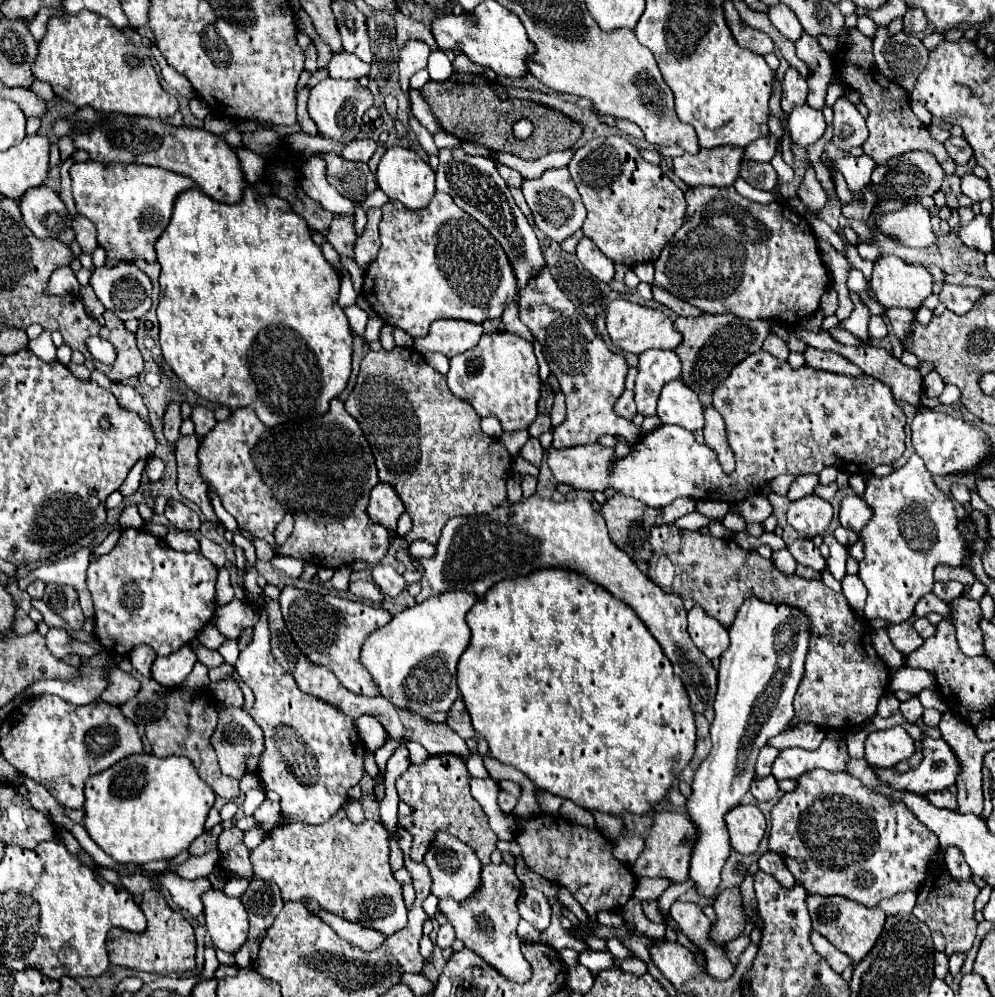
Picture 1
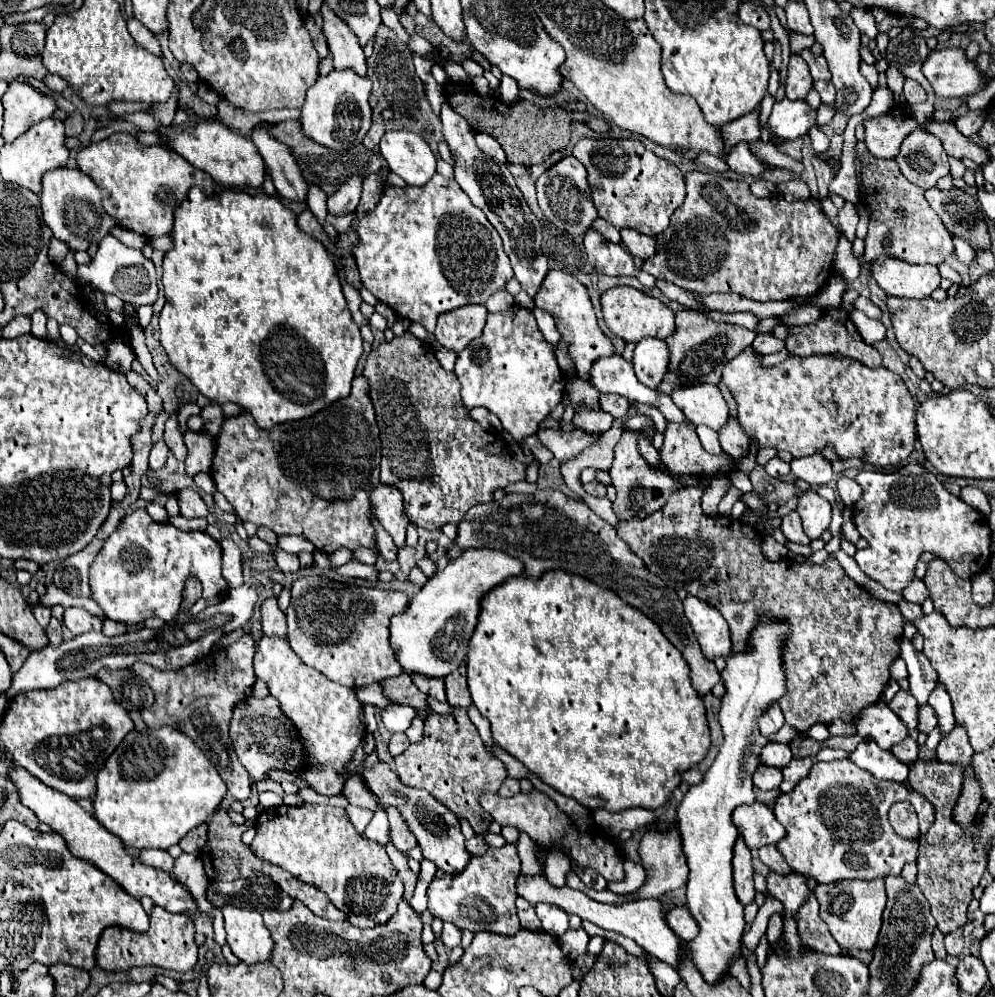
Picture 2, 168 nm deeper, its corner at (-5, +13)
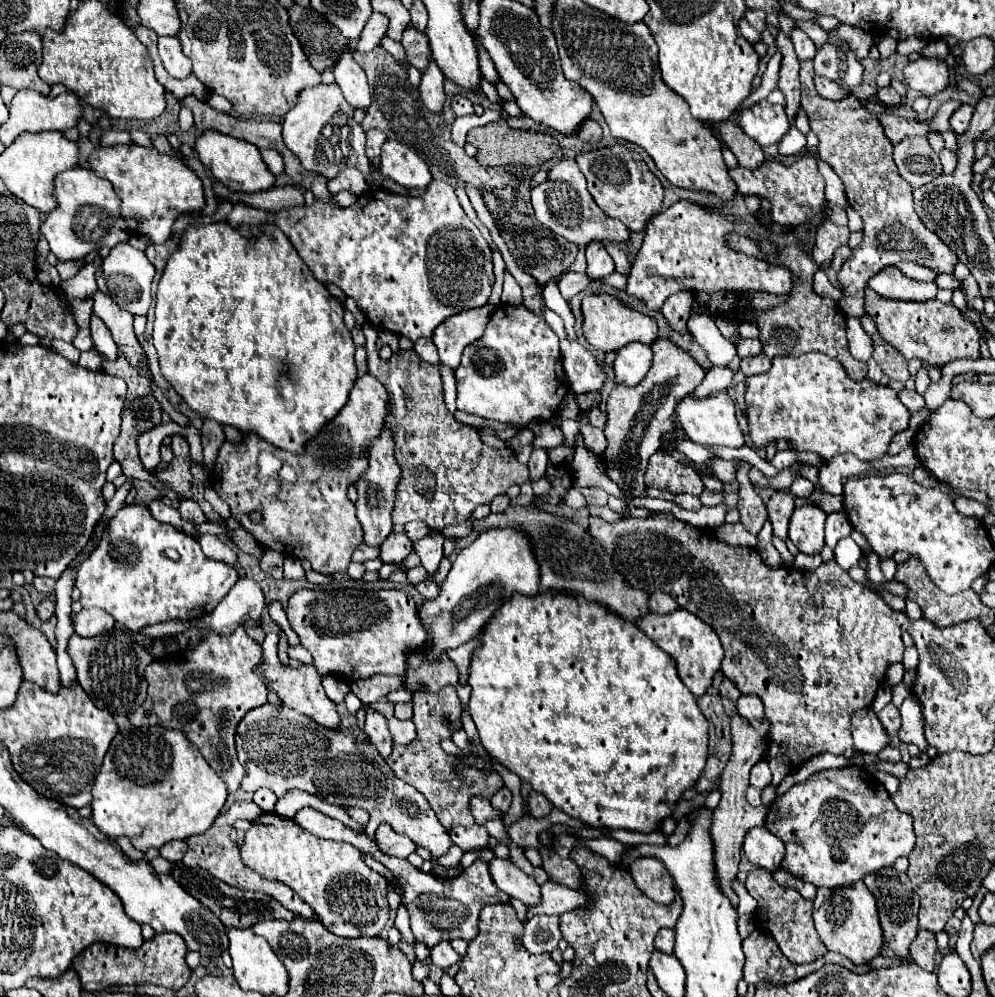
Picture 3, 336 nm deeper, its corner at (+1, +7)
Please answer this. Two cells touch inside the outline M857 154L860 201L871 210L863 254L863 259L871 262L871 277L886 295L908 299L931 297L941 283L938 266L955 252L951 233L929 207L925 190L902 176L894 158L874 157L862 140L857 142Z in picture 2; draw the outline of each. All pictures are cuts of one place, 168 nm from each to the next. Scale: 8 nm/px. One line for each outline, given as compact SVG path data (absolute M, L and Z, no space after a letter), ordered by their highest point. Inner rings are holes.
M862 140L857 142L857 154L860 201L871 210L863 259L874 262L881 255L888 255L907 263L940 266L955 252L953 238L936 211L929 207L925 190L902 176L894 158L885 160L870 154Z
M888 255L871 262L871 277L886 295L925 299L939 288L941 275L938 266L912 264Z

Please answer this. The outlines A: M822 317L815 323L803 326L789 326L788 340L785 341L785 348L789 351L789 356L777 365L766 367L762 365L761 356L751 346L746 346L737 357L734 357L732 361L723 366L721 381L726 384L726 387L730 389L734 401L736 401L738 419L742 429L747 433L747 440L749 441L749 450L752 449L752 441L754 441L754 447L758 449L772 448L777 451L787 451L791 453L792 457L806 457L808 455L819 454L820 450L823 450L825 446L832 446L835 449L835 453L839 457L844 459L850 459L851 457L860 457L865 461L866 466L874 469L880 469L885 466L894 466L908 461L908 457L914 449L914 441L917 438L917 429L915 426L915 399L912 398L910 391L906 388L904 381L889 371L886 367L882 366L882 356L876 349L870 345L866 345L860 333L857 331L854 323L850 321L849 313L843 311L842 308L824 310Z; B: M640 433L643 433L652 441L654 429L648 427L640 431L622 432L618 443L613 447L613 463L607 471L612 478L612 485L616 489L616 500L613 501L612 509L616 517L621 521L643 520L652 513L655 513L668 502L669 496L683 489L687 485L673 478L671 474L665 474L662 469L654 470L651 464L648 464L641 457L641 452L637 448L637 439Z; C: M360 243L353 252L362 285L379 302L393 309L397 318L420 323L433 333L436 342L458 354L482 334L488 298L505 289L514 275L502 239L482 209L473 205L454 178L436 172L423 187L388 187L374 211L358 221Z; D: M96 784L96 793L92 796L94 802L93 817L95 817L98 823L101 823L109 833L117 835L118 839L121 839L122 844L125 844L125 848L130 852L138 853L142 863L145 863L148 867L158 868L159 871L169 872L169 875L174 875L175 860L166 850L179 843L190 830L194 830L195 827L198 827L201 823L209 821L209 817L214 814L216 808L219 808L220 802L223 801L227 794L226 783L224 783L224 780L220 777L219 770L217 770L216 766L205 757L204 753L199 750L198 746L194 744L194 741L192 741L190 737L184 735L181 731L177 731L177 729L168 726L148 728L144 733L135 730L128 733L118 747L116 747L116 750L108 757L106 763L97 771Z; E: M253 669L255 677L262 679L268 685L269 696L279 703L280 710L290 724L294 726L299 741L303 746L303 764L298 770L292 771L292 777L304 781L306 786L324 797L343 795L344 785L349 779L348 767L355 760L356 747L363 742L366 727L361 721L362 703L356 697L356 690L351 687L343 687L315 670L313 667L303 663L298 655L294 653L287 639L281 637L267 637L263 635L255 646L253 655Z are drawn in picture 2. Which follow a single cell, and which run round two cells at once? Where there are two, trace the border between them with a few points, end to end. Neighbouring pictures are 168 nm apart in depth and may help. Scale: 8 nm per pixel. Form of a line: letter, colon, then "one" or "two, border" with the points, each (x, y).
A: two, border (789, 356), (837, 353), (854, 358), (870, 367), (881, 366)
B: one
C: two, border (483, 305), (481, 303), (470, 303), (442, 312), (437, 317), (433, 332)
D: two, border (165, 850), (145, 847), (138, 853)
E: one

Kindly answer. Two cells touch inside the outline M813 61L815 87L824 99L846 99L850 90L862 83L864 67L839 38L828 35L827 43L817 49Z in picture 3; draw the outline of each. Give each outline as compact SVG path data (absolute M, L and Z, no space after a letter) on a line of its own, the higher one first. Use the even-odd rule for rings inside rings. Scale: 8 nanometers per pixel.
M828 35L827 43L817 49L813 61L817 76L839 83L849 91L862 83L864 67L849 45L839 38Z
M815 76L814 83L817 92L824 99L840 101L841 99L846 99L846 97L850 94L850 91L843 85L821 76Z

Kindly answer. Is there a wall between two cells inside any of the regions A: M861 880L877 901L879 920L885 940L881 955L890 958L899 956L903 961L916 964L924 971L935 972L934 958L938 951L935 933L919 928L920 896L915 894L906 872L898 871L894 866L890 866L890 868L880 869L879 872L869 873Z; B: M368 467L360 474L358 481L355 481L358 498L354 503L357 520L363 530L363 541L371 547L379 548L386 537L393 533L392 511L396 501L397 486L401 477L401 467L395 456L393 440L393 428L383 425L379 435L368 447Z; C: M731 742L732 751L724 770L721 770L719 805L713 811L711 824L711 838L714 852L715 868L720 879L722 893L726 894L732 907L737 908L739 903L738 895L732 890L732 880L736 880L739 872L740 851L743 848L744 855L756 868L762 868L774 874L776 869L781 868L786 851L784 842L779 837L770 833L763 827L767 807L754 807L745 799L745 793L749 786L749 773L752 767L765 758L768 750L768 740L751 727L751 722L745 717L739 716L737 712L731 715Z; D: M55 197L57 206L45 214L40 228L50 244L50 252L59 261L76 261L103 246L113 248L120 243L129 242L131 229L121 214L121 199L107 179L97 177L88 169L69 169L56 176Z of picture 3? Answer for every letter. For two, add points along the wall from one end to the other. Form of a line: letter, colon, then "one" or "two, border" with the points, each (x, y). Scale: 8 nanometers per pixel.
A: two, border (919, 928), (916, 931), (915, 938), (910, 943), (908, 960)
B: one
C: two, border (762, 826), (753, 826), (745, 834), (742, 841), (743, 847)
D: one

